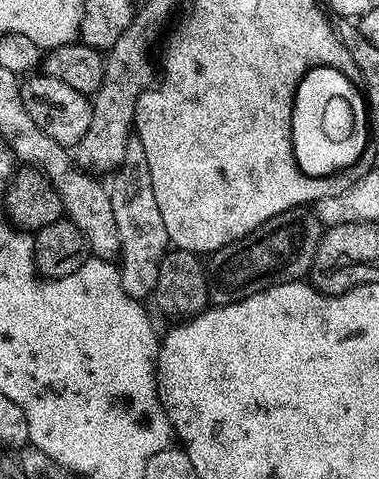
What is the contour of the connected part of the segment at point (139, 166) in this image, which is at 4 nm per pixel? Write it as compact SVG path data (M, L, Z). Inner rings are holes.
M137 139L130 140L124 151L124 159L113 177L118 180L118 189L110 185L108 190L121 245L122 286L130 297L146 299L154 292L158 264L166 256L170 240L168 231L164 231L164 219L160 219L160 207L156 207L156 194L152 192L152 175L148 175L148 155L144 155L144 143Z

